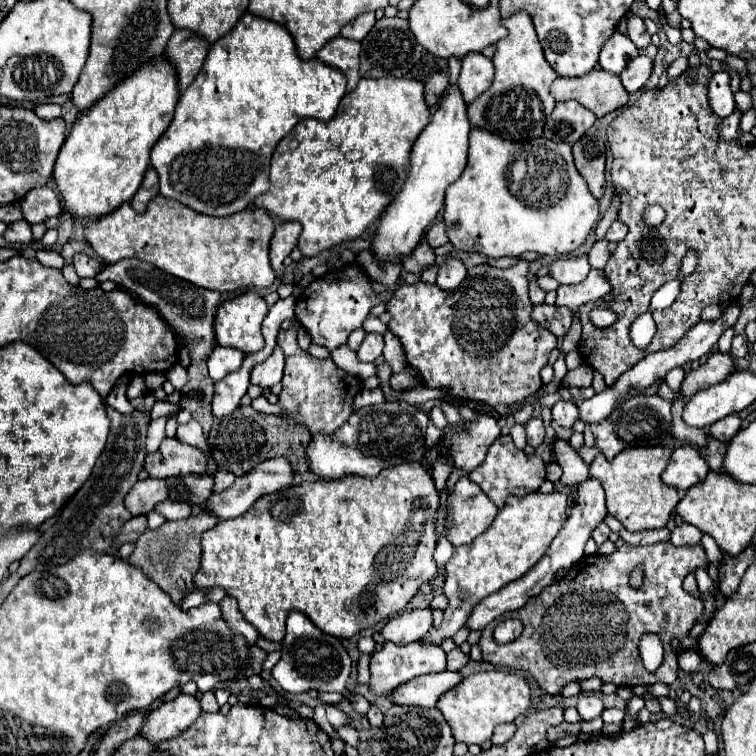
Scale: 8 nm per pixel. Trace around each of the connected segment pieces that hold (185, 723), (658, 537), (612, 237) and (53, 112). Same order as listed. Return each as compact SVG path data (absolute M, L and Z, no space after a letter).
M179 694L175 700L165 702L157 710L151 710L145 726L141 728L141 734L147 736L153 744L167 738L175 738L185 732L199 718L199 714L199 700L189 694Z
M661 528L661 530L643 530L643 532L621 532L621 538L631 544L631 546L649 546L649 544L657 544L657 542L665 542L669 538L669 530Z
M617 220L617 222L613 222L611 228L607 230L607 236L605 236L605 238L607 238L609 242L621 242L621 240L625 238L625 234L627 234L627 226Z
M39 104L35 106L35 112L41 116L41 118L59 118L61 116L61 106L59 104Z

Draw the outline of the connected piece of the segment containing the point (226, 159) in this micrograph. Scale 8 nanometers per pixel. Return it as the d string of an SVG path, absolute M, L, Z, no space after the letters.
M243 14L237 22L237 26L225 34L223 38L219 38L215 42L215 46L209 48L209 54L205 58L205 64L201 68L201 72L197 74L197 78L193 80L193 84L183 92L183 96L179 98L177 102L177 108L175 108L175 118L171 122L171 126L163 132L163 136L155 142L153 150L151 150L151 166L157 170L159 174L159 180L161 180L161 196L165 198L171 198L171 200L177 200L189 208L193 208L195 212L201 212L201 214L209 214L209 216L229 216L229 214L235 214L235 212L241 212L245 210L259 194L267 192L269 190L269 160L271 160L271 154L275 150L275 146L279 144L279 140L283 136L287 136L295 124L303 118L317 118L317 120L331 120L339 108L339 102L341 98L345 96L345 76L339 72L339 68L331 68L323 62L319 62L317 58L313 60L301 60L297 56L297 50L295 50L295 44L289 36L289 32L285 32L279 24L271 22L271 20L265 20L265 18L259 18L259 16L253 16L253 14Z

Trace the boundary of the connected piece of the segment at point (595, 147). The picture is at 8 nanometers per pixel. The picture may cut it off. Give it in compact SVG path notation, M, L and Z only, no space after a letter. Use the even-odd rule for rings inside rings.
M583 136L573 144L575 166L585 178L591 194L601 198L605 192L605 144L599 138Z

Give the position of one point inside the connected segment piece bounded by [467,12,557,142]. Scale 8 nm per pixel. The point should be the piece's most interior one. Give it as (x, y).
(516, 106)

